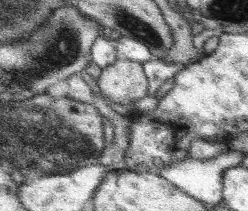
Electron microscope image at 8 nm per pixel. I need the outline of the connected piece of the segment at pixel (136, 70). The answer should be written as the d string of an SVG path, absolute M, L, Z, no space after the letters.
M120 59L101 70L98 86L108 100L120 104L138 102L147 96L148 82L142 64L130 59Z

